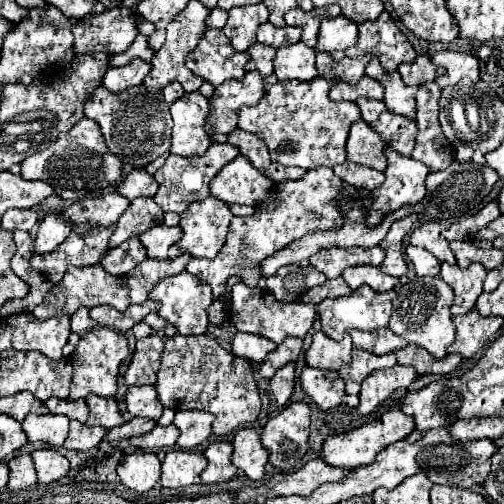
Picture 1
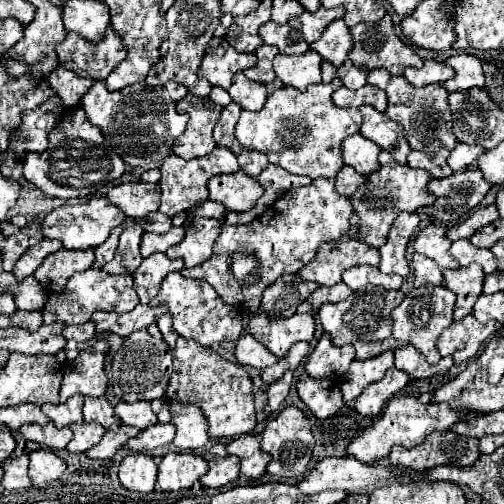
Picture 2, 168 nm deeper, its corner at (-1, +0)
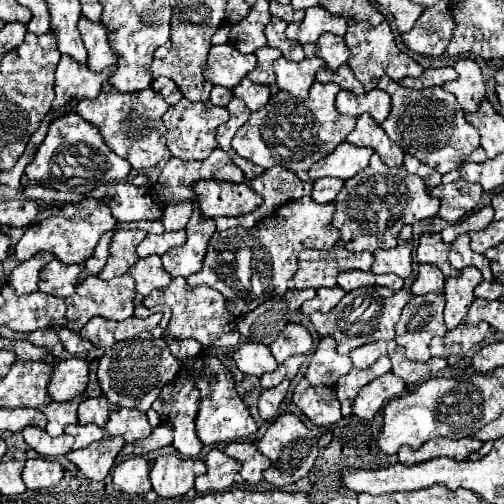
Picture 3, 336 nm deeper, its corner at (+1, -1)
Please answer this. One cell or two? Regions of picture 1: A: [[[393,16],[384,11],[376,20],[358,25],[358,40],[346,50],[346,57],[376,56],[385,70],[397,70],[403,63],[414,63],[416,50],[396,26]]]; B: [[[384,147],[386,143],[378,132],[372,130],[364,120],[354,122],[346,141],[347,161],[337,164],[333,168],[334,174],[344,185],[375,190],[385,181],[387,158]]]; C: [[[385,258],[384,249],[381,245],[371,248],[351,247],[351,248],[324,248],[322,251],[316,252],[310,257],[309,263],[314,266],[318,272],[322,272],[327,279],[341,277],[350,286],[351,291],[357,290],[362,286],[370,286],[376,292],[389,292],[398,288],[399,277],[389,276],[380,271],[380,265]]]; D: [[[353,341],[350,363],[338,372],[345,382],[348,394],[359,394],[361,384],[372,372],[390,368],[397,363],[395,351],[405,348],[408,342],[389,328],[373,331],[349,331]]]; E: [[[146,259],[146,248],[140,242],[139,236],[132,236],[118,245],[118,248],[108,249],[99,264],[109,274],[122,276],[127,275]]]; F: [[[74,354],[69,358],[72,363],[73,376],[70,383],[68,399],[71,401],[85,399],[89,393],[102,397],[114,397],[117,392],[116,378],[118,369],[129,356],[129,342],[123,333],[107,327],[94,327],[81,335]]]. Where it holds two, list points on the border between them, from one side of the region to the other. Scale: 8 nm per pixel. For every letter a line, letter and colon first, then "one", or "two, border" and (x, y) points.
A: one
B: two, border (347, 161), (366, 165), (383, 173)
C: two, border (379, 267), (371, 264), (352, 265), (347, 267), (340, 274), (341, 276)
D: two, border (353, 347), (366, 349), (378, 355), (394, 353)
E: one
F: one

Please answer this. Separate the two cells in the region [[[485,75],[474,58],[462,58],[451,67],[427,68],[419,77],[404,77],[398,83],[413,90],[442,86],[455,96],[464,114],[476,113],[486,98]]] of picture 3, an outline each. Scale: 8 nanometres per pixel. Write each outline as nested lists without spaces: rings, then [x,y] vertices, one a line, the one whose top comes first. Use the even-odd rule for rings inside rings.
[[[462,58],[454,68],[457,79],[443,84],[442,89],[455,96],[464,114],[476,113],[486,98],[485,75],[474,58]]]
[[[441,66],[441,68],[427,68],[417,78],[404,77],[398,83],[403,87],[419,91],[429,87],[442,86],[457,79],[457,76],[457,71],[453,66]]]

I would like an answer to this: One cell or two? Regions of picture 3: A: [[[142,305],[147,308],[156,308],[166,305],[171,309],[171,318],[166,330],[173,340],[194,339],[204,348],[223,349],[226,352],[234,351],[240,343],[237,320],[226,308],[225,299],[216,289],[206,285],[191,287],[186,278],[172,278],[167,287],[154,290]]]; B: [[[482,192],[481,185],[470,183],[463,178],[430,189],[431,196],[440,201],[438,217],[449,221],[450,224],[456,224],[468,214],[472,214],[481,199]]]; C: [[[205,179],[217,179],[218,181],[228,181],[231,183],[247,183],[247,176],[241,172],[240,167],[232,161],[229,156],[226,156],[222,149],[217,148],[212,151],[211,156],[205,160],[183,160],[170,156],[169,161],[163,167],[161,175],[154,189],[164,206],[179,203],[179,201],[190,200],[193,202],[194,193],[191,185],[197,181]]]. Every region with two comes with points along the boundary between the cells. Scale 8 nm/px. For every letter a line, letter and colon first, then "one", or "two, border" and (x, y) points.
A: one
B: one
C: one

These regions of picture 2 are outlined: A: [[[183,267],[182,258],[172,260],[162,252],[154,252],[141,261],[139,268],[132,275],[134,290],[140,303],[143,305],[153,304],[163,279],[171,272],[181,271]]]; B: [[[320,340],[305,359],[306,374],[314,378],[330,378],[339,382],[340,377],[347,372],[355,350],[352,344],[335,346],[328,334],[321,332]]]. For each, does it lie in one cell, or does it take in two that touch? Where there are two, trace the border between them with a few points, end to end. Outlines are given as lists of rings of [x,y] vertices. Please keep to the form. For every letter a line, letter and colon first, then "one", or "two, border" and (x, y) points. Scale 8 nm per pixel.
A: one
B: one

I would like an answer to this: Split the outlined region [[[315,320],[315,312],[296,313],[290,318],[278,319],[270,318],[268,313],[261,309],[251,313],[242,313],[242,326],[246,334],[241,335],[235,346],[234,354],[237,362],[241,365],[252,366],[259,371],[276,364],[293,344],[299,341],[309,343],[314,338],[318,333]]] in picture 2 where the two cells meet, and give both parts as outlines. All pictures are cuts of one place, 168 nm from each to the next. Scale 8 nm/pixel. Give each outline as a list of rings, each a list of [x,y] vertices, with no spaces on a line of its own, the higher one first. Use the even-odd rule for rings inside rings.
[[[257,309],[242,313],[242,326],[246,334],[251,334],[264,344],[277,358],[283,357],[289,348],[299,341],[310,342],[318,333],[315,312],[293,314],[290,318],[273,319],[268,313]]]
[[[251,334],[241,335],[234,351],[239,364],[252,366],[259,371],[279,361],[279,358],[275,354],[270,352],[264,344],[261,344]]]

